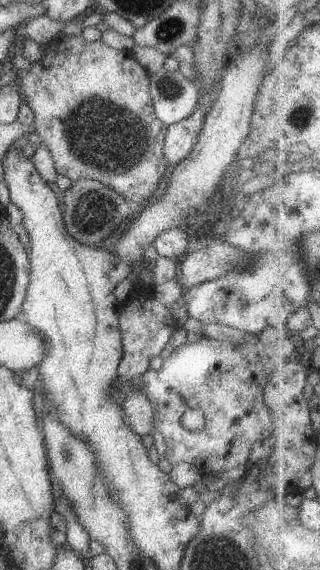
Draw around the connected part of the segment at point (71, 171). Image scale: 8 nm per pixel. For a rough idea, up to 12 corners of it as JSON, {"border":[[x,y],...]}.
{"border":[[60,32],[16,70],[58,174],[148,203],[170,164],[132,51]]}

